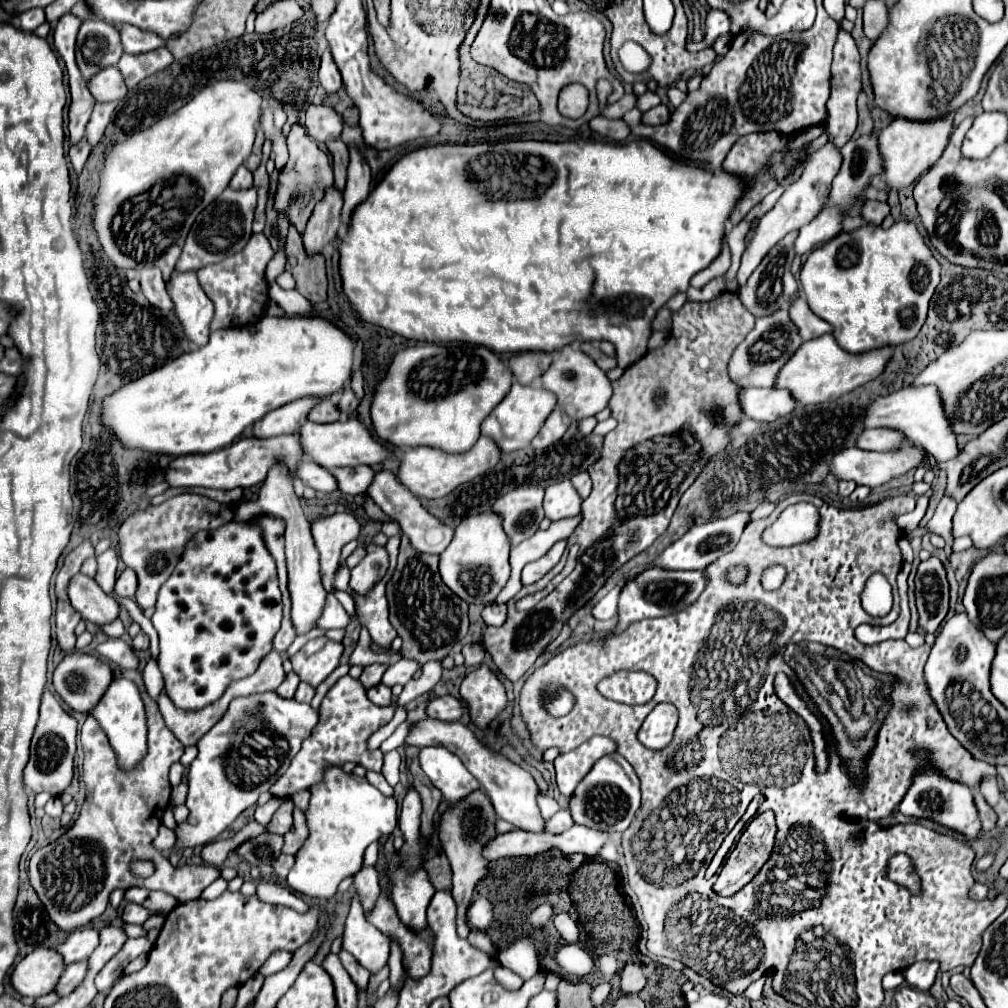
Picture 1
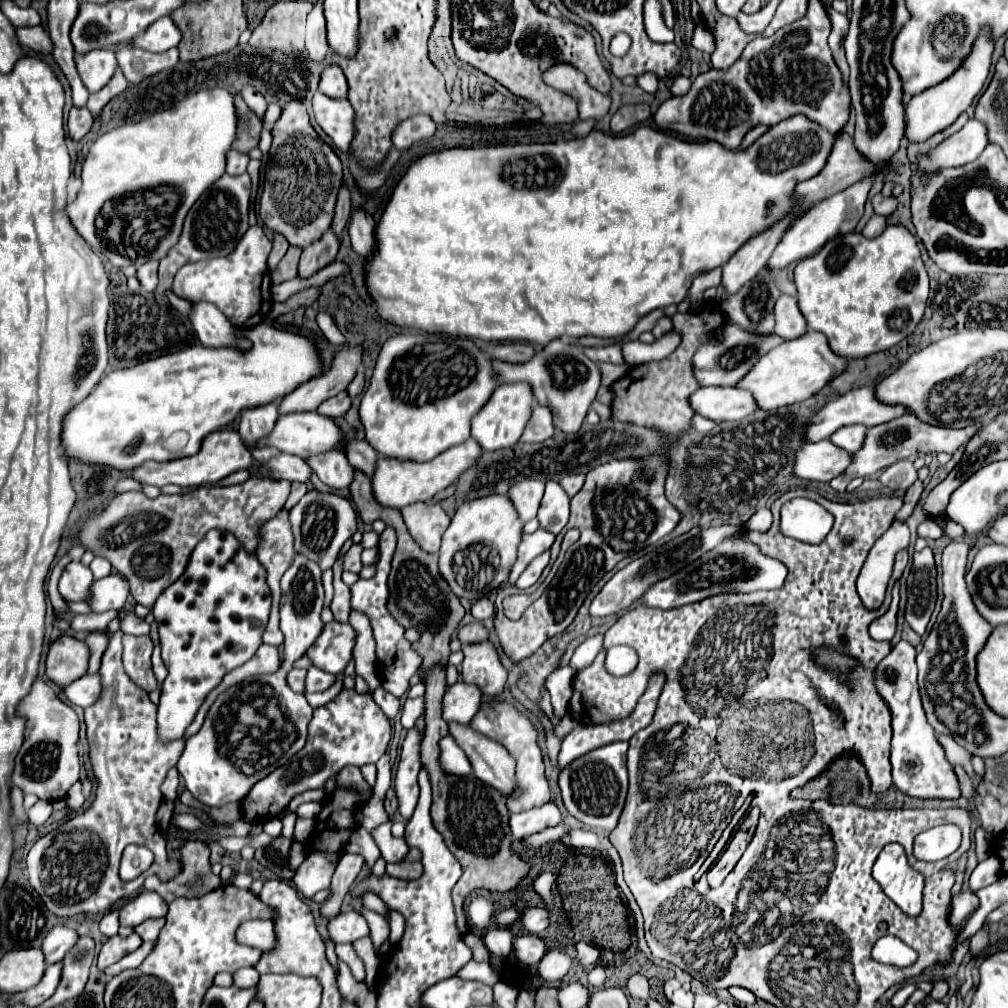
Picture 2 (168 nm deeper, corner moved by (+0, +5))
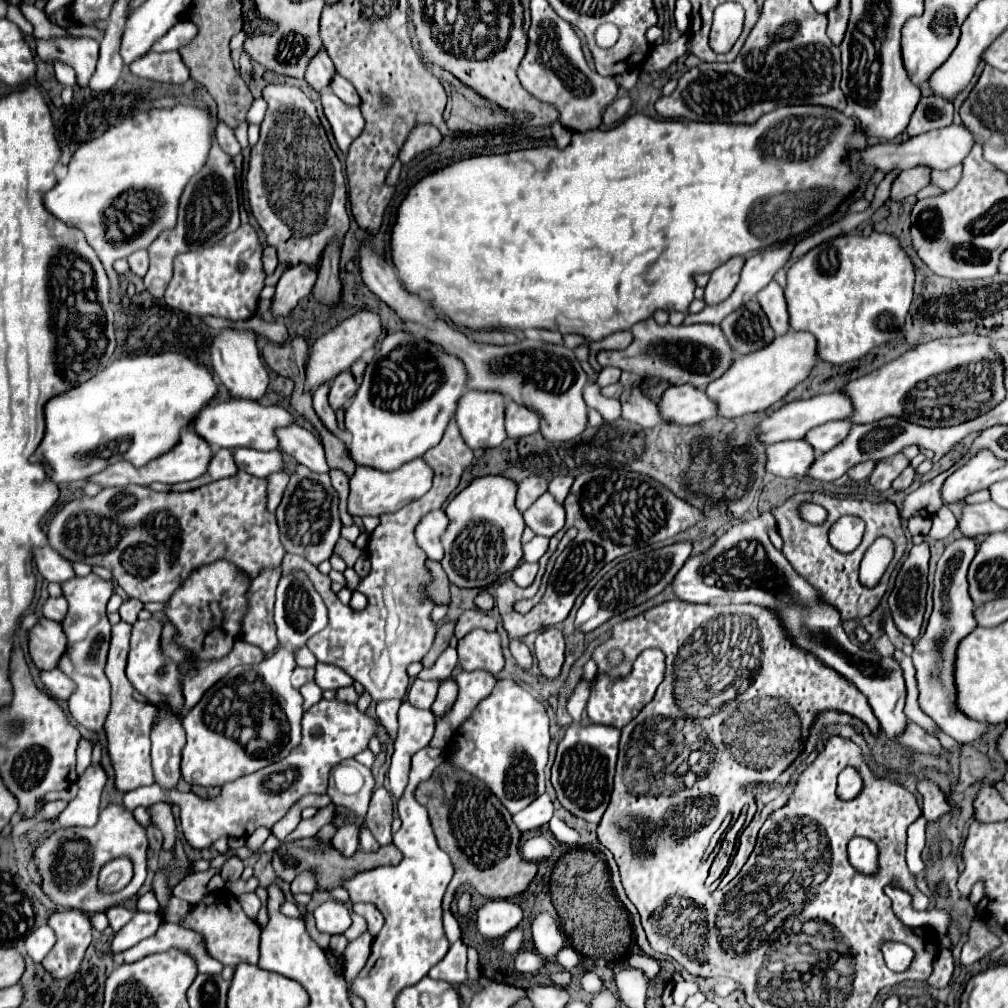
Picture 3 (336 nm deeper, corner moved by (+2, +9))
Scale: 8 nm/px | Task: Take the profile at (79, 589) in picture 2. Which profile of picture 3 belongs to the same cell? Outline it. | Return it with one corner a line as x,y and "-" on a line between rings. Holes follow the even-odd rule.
44,546
44,548
36,548
34,550
34,560
36,566
40,570
40,574
48,580
48,582
56,582
56,584
64,584
72,578
76,578
76,572
72,568
72,562
66,560
64,556
60,556
54,548

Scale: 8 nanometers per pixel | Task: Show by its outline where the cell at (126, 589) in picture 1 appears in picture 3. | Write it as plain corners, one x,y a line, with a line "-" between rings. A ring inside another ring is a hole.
88,574
64,582
62,590
70,604
68,614
62,622
62,628
68,636
68,650
62,656
58,668
76,682
76,692
68,698
68,708
80,726
100,732
110,710
110,684
104,674
104,664
110,644
110,622
106,618
106,604
114,594
114,586
110,580

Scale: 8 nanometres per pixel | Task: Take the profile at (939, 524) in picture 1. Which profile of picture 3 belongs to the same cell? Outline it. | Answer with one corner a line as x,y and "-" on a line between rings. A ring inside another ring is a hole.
970,538
954,540
946,546
944,554
938,560
936,576
934,576
934,610
928,622
924,636
914,644
912,660
916,666
916,680
920,690
920,708
952,738
968,744
980,740
992,724
976,722
964,712
956,710
956,684
954,684
954,668
956,668
956,648
964,636
968,636
978,624
972,618
972,610
976,604
968,596
968,566
974,558
974,542

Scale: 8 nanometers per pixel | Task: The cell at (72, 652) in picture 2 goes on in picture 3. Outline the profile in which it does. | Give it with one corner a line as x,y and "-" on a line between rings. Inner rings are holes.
40,618
40,622
28,632
30,656
38,670
58,668
58,662
66,652
66,644
68,640
62,624
48,618

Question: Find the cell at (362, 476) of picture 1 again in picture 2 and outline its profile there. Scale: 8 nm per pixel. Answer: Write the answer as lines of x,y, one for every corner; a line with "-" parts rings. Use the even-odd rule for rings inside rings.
332,448
324,454
316,454
306,458
312,472
330,488
348,488
354,476
354,468
348,464
342,448

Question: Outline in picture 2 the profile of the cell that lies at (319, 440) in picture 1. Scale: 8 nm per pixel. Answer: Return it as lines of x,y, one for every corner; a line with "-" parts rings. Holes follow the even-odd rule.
290,412
290,414
278,416
278,420
274,424
274,430
268,436
260,438
254,448
264,448
266,446
266,448
276,448
284,454
294,454
294,456
306,458
306,456
322,454
330,448
336,448
336,446
342,444
342,440
344,440
344,434
336,426
336,422
332,422
332,418
322,416
318,412

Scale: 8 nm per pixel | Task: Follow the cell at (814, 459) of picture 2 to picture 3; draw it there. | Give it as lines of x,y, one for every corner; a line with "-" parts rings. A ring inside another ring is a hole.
804,440
776,442
768,446
766,470
780,478
804,478
812,460
816,460
816,450

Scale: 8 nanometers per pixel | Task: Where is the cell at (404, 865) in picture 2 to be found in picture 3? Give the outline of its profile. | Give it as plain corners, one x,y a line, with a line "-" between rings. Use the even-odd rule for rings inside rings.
304,838
304,840
280,844
280,848
274,852
272,868
274,868
278,878
282,878
284,882
292,882
302,870
306,870
310,866
316,866
316,872
318,872
318,892
328,892
330,888
340,886
342,878
350,878
350,876
354,876
358,872
364,872
364,870
370,870
370,868
378,868
378,866
384,866
384,864
400,864
400,860
402,860
402,852
394,844
384,846
384,848
380,848
374,854
358,850
352,858
342,858
336,848
330,848
330,846
324,846
320,842
314,842
312,838

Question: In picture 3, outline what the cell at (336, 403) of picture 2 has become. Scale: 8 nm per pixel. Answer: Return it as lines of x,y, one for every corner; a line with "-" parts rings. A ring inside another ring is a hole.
342,372
336,376
336,380
330,384
330,392
328,392
328,400
330,400
330,406
334,410
340,410
354,394
356,394
358,386
352,378
350,372

